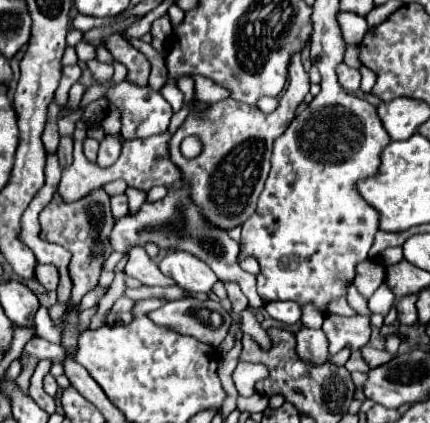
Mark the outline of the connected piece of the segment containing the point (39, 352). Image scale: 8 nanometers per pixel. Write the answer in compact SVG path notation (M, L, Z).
M34 337L34 339L24 347L24 353L22 353L22 357L20 357L24 369L22 369L20 377L16 379L18 387L20 387L24 393L28 393L28 381L30 381L32 371L34 371L36 363L38 363L40 359L52 359L52 361L62 363L62 357L64 357L64 349L62 349L60 345L54 345L54 343L46 341L46 339Z

